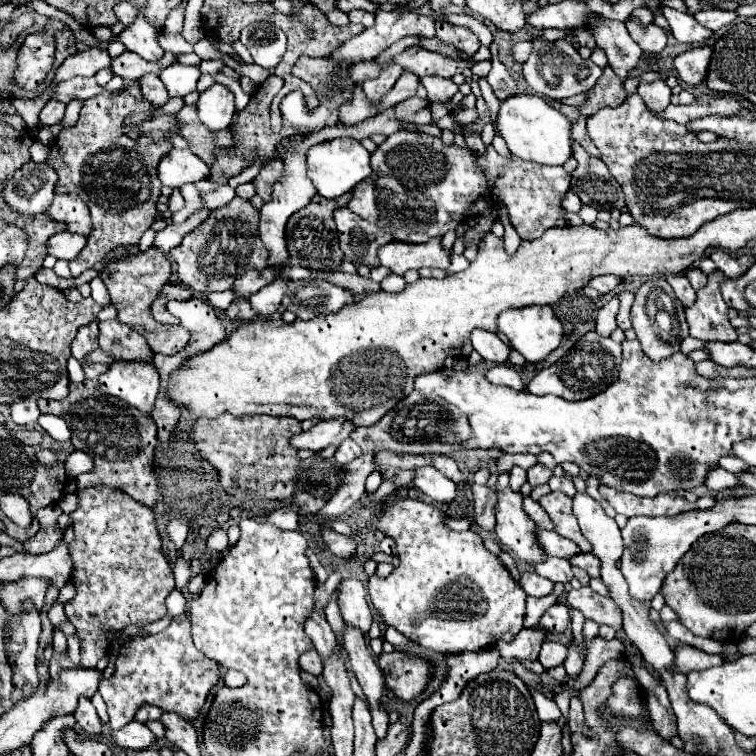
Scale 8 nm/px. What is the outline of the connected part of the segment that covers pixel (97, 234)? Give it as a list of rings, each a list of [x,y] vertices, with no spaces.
[[[111,92],[93,96],[81,108],[79,122],[69,130],[59,132],[55,140],[59,148],[51,148],[49,152],[47,164],[59,174],[55,192],[75,192],[91,210],[93,232],[89,234],[89,242],[81,254],[69,262],[73,278],[93,268],[93,264],[113,248],[137,246],[143,232],[151,228],[157,218],[157,200],[161,196],[157,164],[171,150],[171,142],[131,140],[127,136],[123,138],[121,130],[123,118],[127,114],[143,110],[147,110],[147,106],[135,100],[129,92],[125,92],[121,100]]]

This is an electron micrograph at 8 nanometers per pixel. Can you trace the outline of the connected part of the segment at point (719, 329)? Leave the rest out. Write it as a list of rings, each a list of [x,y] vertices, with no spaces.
[[[721,272],[711,274],[705,288],[697,290],[697,302],[685,310],[691,336],[705,342],[735,342],[737,330],[729,324],[729,306],[723,302],[719,292]]]

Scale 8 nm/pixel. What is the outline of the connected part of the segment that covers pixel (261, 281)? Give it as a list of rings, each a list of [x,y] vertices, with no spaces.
[[[265,268],[263,272],[255,272],[255,270],[249,270],[249,274],[243,274],[241,278],[237,278],[235,282],[235,298],[239,296],[245,296],[249,298],[251,294],[255,294],[259,288],[263,288],[267,282],[271,282],[275,276],[275,272],[271,268]]]

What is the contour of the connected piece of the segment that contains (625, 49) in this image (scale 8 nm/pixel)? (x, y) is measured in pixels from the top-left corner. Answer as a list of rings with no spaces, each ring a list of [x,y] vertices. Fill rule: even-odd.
[[[595,18],[591,22],[591,30],[595,32],[595,42],[599,48],[605,50],[609,66],[613,72],[625,80],[633,68],[637,68],[643,50],[639,44],[629,36],[623,22]]]

